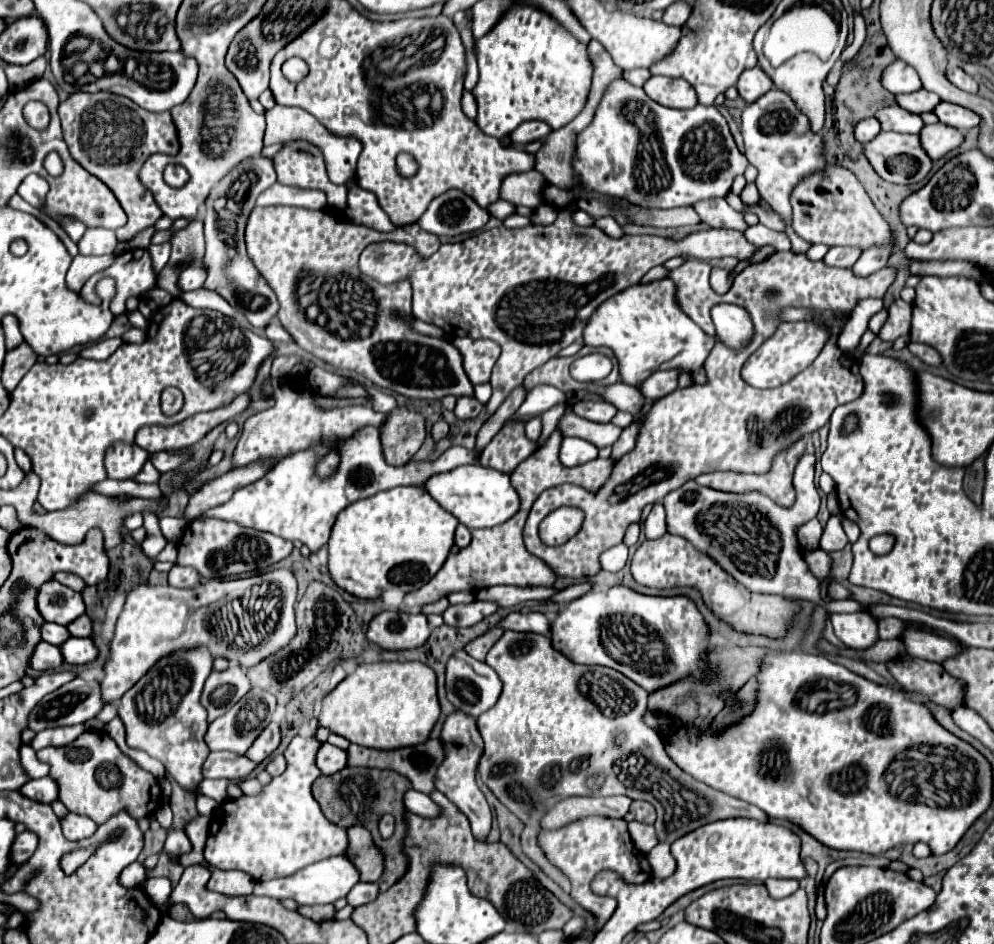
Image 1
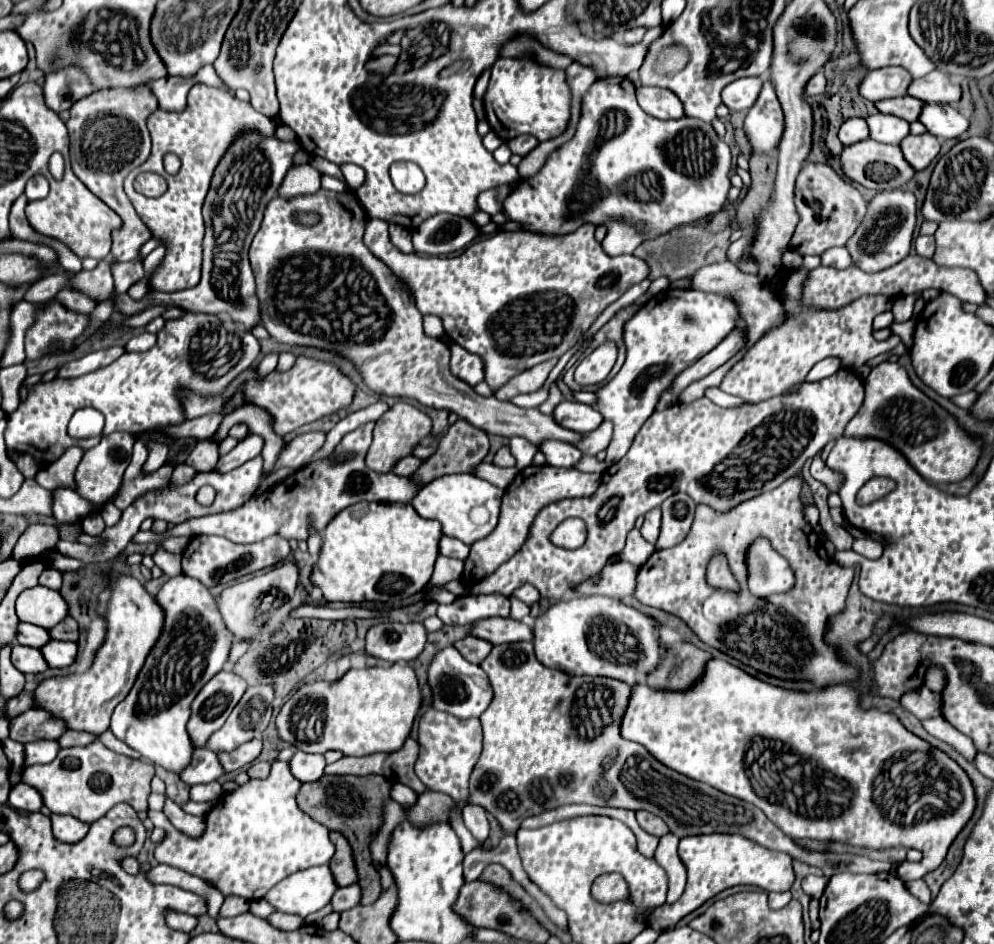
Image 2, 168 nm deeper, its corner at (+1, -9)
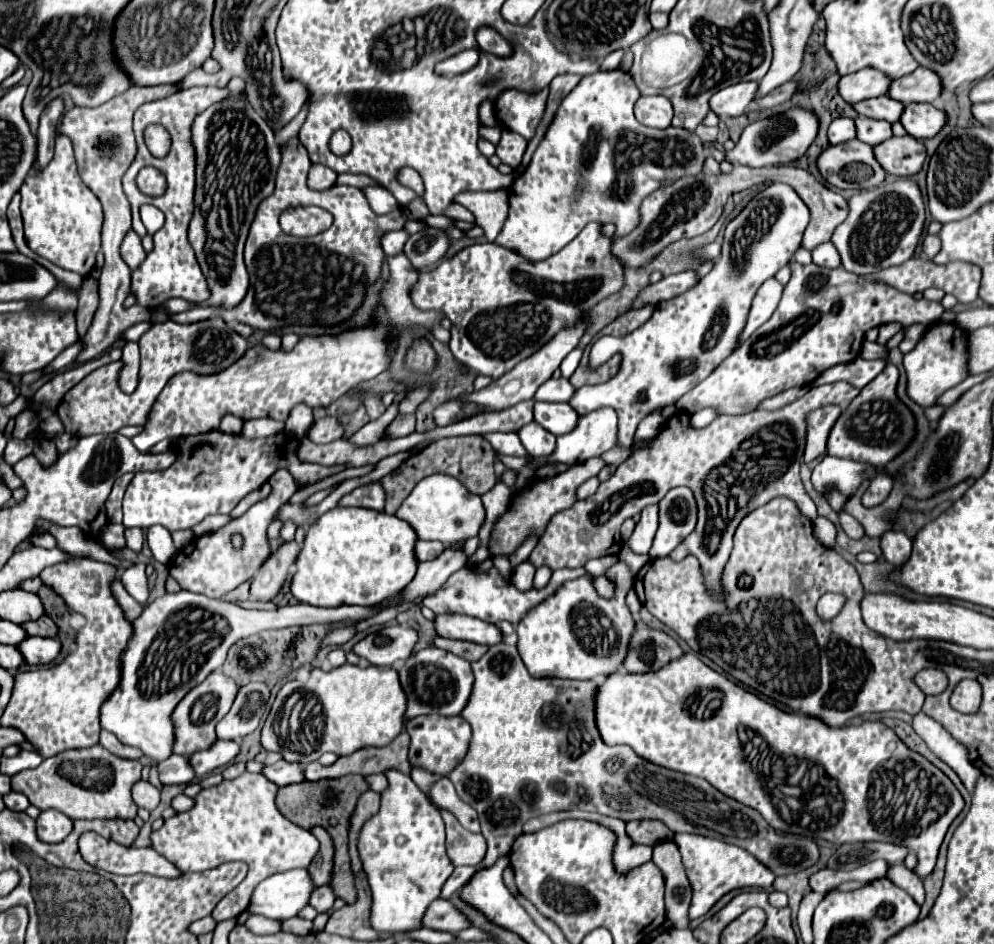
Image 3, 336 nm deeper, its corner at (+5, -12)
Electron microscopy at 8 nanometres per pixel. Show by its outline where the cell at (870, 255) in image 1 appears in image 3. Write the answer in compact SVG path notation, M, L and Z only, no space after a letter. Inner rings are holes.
M909 178L865 190L849 198L849 216L837 226L831 242L841 254L843 268L853 274L873 274L877 270L907 262L919 242L925 224L925 206L917 184Z

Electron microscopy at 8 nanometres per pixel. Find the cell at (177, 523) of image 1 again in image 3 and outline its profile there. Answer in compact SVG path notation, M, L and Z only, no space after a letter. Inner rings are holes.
M37 533L32 538L32 545L52 549L57 546L57 542L51 534Z

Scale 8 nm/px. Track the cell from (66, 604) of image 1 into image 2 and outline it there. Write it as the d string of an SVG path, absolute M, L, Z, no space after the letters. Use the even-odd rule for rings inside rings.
M41 585L25 589L17 597L15 611L17 611L19 621L33 623L43 629L55 627L55 623L59 623L61 619L65 619L65 615L69 615L61 595L57 595L57 591L53 591L53 589L41 587Z

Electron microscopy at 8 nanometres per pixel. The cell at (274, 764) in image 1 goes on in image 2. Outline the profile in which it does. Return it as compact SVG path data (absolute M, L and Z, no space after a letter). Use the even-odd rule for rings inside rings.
M253 761L253 763L247 767L247 775L249 775L249 777L257 777L257 779L265 779L265 777L269 775L269 769L271 769L271 763Z

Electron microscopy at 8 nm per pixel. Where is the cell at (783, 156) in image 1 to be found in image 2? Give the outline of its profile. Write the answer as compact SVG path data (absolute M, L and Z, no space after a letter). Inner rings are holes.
M765 81L755 105L749 109L745 119L745 133L757 153L769 155L783 133L783 111L771 81Z

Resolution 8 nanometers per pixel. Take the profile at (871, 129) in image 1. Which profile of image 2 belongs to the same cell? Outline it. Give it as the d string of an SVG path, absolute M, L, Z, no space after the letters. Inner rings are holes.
M859 117L845 119L845 123L841 123L841 127L839 127L839 141L841 141L843 145L863 141L863 139L869 137L867 131L869 131L869 127L867 127L865 119L859 119Z

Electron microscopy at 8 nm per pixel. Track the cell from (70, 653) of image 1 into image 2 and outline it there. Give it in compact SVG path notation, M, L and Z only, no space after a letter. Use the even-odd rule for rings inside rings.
M51 639L51 643L45 643L45 647L41 647L39 651L41 651L43 659L49 663L49 667L63 669L63 667L69 667L75 661L75 657L77 657L77 643Z

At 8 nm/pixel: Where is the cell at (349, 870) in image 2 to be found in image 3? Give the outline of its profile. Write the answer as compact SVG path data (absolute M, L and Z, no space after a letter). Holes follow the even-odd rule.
M315 826L315 828L311 828L311 832L319 838L321 850L315 856L315 860L311 862L309 874L311 874L313 882L315 882L315 886L323 886L323 884L329 884L331 878L333 878L333 854L335 854L335 848L333 848L331 836L323 828Z

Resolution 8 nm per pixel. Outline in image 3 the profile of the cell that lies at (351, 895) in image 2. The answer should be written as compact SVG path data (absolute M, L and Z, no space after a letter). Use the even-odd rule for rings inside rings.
M319 886L315 888L309 904L317 910L317 912L329 912L335 904L335 894L333 894L333 888L331 886Z

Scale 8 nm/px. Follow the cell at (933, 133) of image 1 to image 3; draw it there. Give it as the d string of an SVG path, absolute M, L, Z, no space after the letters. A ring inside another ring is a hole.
M893 136L887 142L875 146L875 156L889 174L909 178L921 170L927 154L925 144L915 140L913 136L903 138Z

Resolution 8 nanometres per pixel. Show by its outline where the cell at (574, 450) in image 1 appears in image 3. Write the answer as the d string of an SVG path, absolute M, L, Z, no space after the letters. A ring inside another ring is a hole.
M531 422L525 428L521 428L519 432L521 444L525 446L525 450L529 452L529 456L533 458L541 458L541 456L549 456L553 454L555 448L555 436L549 434L545 428L541 428L539 424Z

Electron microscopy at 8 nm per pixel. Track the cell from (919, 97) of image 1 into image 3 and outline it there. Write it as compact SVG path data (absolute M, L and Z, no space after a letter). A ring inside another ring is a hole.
M879 96L879 98L869 98L863 102L857 102L857 104L853 104L853 108L867 118L897 122L901 118L905 106L889 96Z

